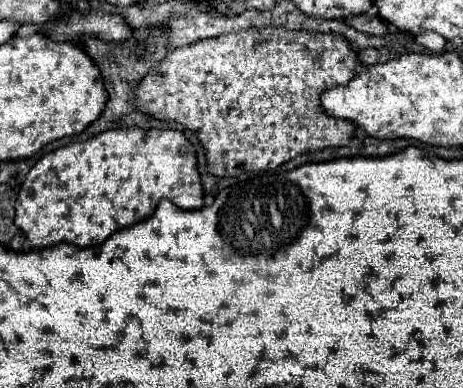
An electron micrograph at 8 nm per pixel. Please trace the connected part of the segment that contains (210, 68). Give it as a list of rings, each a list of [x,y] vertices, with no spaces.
[[[281,27],[231,31],[169,51],[165,61],[149,69],[149,75],[141,79],[133,105],[149,117],[175,121],[193,131],[205,149],[209,175],[237,177],[241,173],[275,170],[303,153],[347,145],[355,125],[345,119],[327,117],[319,97],[325,89],[351,81],[355,67],[357,55],[341,35],[287,31]]]

